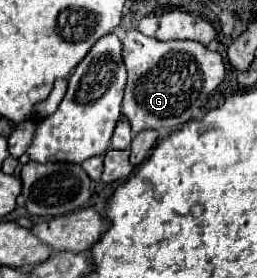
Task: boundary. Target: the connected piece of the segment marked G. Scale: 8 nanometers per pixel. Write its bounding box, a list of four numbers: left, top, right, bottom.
[121,29,225,135]

